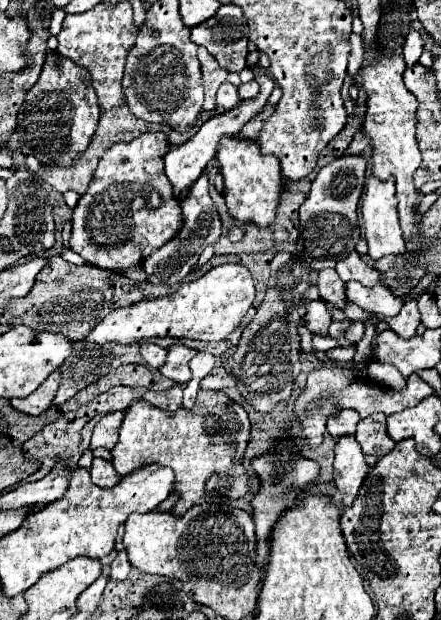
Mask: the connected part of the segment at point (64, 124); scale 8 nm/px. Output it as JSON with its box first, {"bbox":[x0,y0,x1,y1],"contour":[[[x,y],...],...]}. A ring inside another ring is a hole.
{"bbox":[17,51,101,165],"contour":[[[47,51],[39,81],[27,91],[25,103],[19,109],[17,137],[19,149],[25,155],[35,155],[41,163],[71,165],[73,157],[83,153],[97,129],[101,107],[97,103],[95,89],[91,87],[91,75],[83,71],[71,59],[63,59],[57,51]],[[59,59],[59,63],[55,63]]]}

